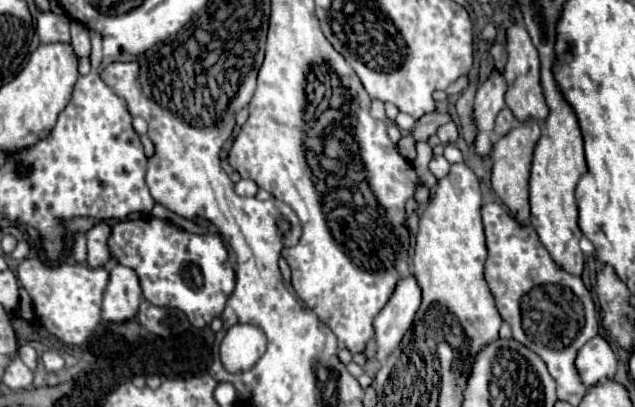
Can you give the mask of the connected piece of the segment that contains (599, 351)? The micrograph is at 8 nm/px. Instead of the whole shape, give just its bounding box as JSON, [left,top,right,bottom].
[576,335,616,387]

